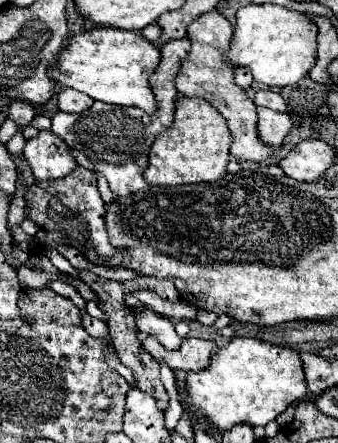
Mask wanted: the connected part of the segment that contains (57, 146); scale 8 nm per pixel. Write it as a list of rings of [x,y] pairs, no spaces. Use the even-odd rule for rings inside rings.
[[[39,131],[39,135],[27,141],[23,155],[31,167],[37,183],[65,177],[77,165],[69,155],[69,149],[51,131]]]

